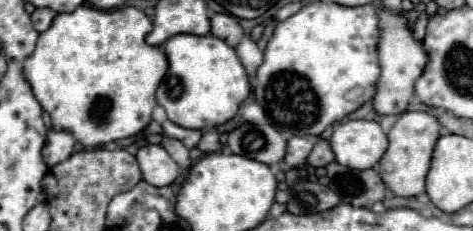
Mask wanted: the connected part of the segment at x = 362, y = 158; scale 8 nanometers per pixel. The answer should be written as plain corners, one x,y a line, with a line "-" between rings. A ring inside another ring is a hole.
352,120
334,126
330,146
334,150
336,162
354,170
364,170
378,164
388,148
388,140
378,122

